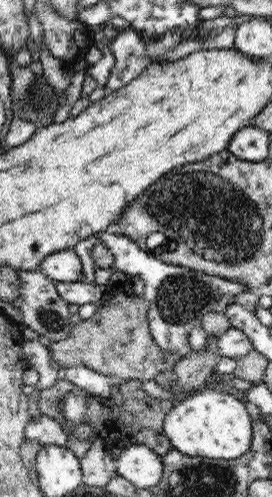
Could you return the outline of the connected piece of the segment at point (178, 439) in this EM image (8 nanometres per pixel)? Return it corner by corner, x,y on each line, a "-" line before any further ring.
204,389
197,395
174,403
164,415
163,434
171,446
182,454
191,457
204,457
213,460
231,461
240,458
252,442
252,421
246,406
238,398
229,393
222,393
218,389

